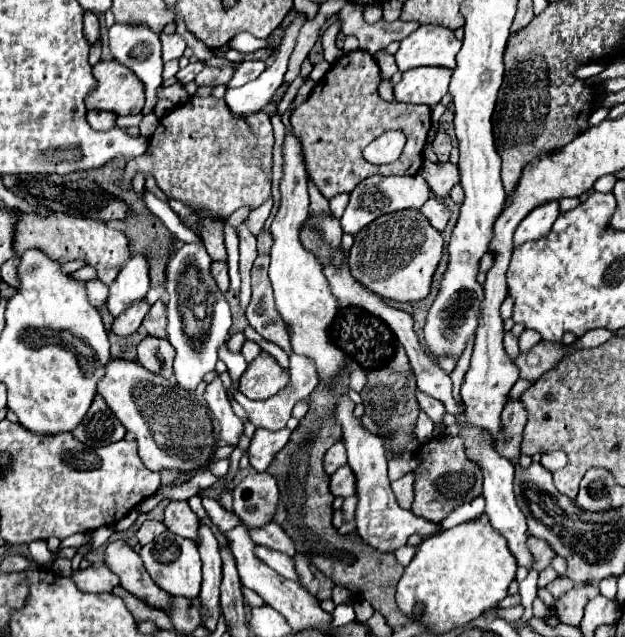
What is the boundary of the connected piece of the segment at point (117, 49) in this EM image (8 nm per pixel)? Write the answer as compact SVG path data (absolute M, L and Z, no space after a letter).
M115 22L109 28L109 48L115 56L115 60L129 70L135 72L135 76L143 82L145 86L145 106L143 114L153 112L155 102L157 102L157 88L161 86L161 72L163 72L163 60L161 60L161 40L159 34L153 32L145 24L119 24Z

